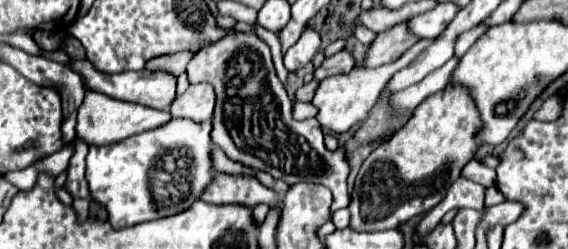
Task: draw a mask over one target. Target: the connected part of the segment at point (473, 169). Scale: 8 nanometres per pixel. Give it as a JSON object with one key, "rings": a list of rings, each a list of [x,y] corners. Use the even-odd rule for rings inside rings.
{"rings":[[[472,160],[462,168],[462,176],[468,178],[468,180],[472,180],[472,182],[478,182],[478,184],[482,184],[486,188],[494,186],[494,182],[496,182],[496,170],[490,170],[482,162],[472,164]]]}

